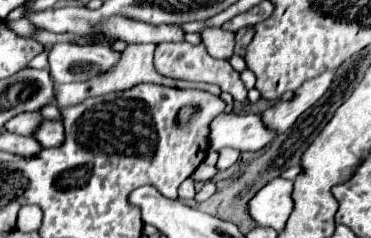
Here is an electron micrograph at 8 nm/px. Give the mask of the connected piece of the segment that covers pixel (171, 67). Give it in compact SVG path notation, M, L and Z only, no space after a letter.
M160 43L154 53L154 65L158 73L174 79L186 79L186 81L206 81L220 85L222 91L232 93L234 101L247 101L248 90L244 86L240 73L232 69L228 61L220 61L210 57L208 49L204 45L192 45L192 43Z

